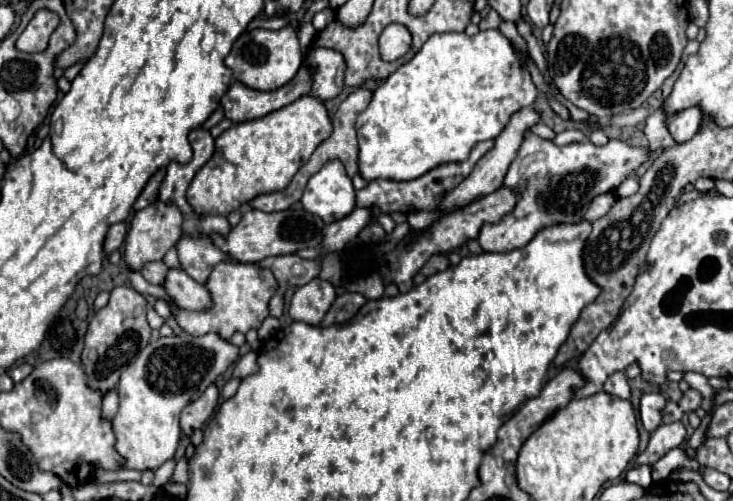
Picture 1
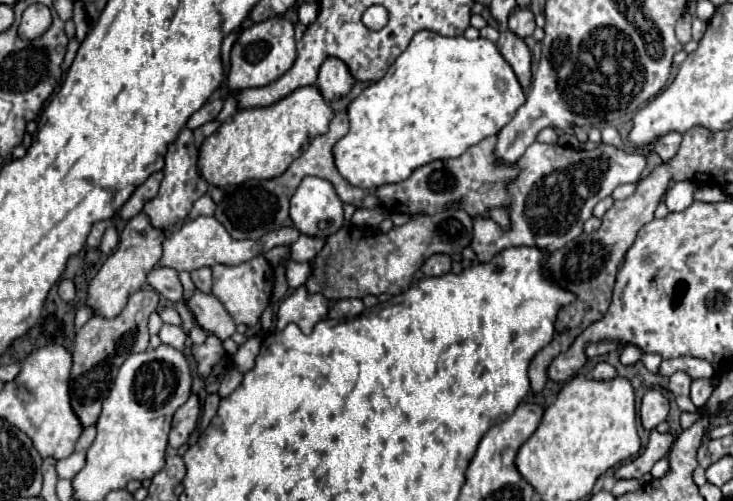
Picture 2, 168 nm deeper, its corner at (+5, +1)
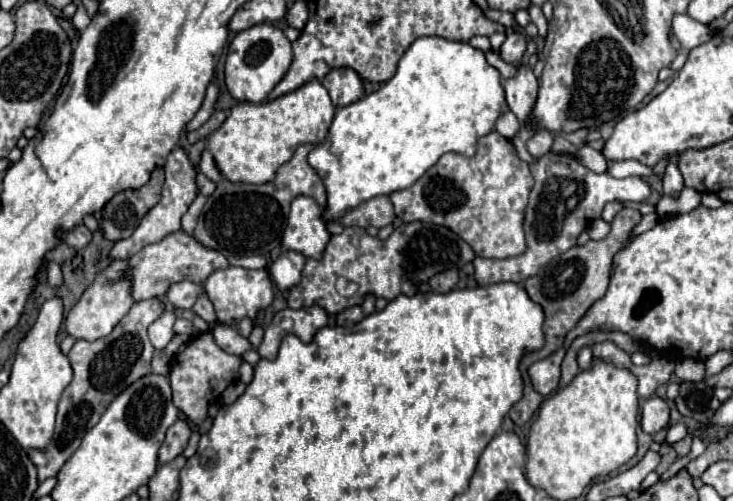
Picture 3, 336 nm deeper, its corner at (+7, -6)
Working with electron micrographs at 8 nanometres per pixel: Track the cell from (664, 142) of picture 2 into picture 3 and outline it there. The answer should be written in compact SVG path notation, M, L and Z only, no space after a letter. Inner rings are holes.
M671 161L665 171L665 177L663 177L663 191L665 191L665 195L677 199L681 189L683 189L683 175L679 173L677 165Z

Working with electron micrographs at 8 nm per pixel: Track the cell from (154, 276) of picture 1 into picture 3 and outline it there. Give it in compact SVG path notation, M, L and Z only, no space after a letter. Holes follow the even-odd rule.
M181 281L177 285L173 285L173 289L169 289L167 297L173 303L175 309L193 309L195 301L205 293L205 287L201 283L193 283L193 281Z

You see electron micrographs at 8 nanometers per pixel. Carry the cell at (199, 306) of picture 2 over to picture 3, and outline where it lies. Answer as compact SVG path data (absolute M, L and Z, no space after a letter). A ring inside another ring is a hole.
M213 327L211 329L217 345L221 349L225 349L231 355L243 355L245 351L253 349L253 345L249 343L249 339L245 339L243 335L239 335L235 329L231 327Z

